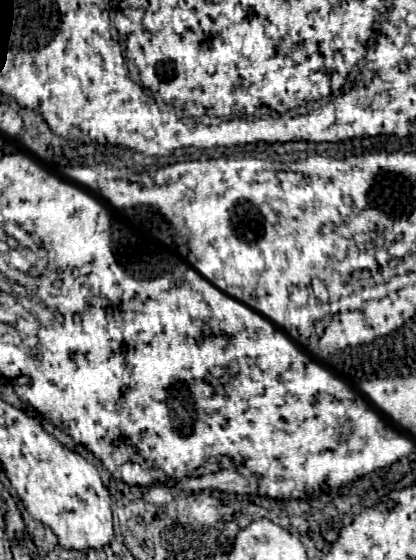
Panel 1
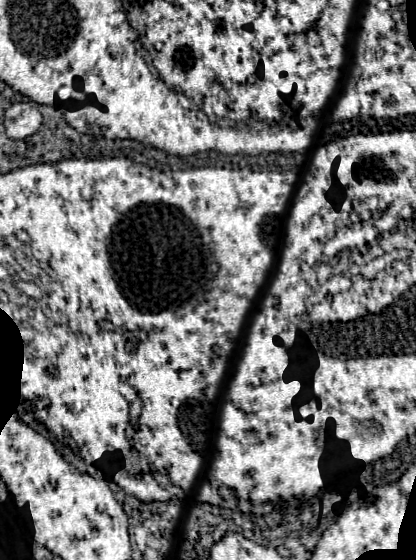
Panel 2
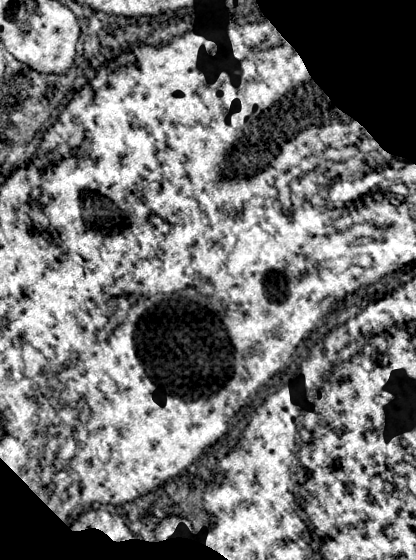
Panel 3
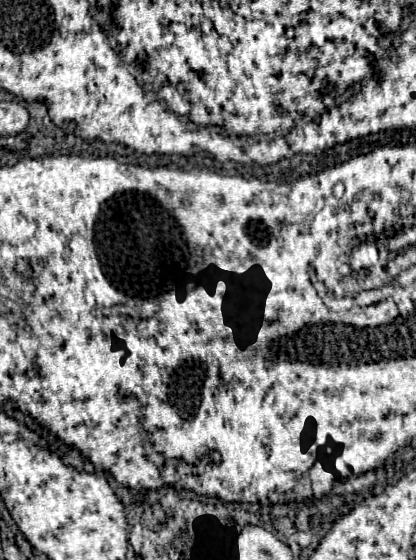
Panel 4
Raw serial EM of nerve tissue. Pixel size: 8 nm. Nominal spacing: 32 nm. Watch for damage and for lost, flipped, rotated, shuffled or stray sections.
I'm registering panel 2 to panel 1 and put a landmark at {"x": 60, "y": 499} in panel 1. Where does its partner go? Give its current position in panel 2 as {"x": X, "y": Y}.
{"x": 68, "y": 524}

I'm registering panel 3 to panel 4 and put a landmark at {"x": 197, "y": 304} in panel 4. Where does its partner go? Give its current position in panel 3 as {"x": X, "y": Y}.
{"x": 180, "y": 271}

